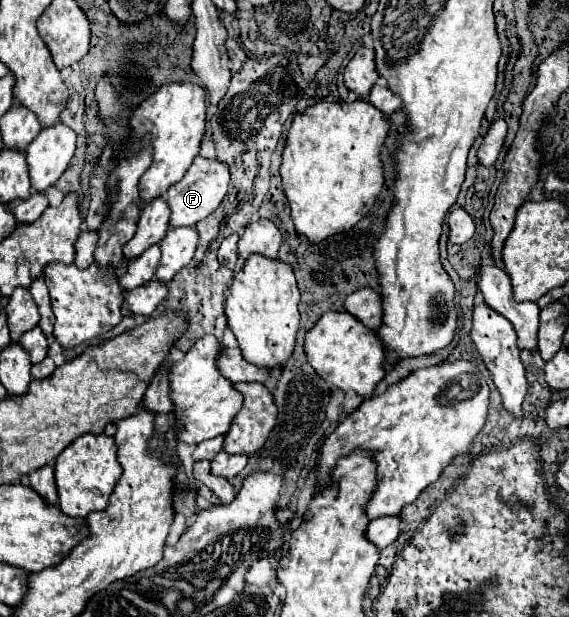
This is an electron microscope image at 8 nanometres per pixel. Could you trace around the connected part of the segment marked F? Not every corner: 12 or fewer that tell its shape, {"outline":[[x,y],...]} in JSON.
{"outline":[[194,158],[164,196],[170,226],[194,226],[220,206],[226,164]]}

